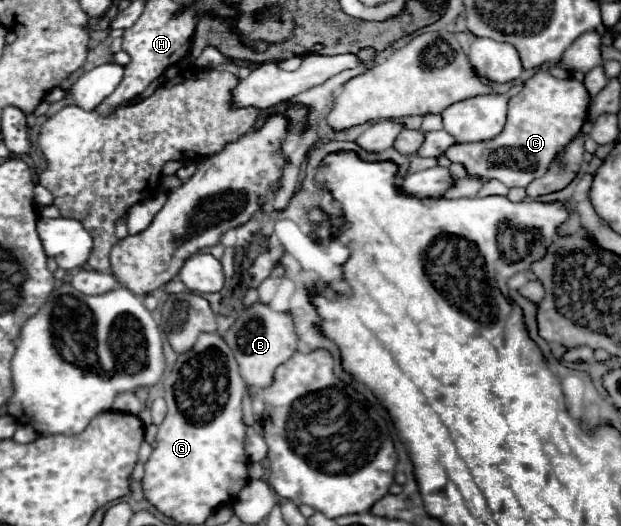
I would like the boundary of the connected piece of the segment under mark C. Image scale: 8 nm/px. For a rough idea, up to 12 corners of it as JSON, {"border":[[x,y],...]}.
{"border":[[536,71],[502,133],[454,143],[466,169],[444,199],[484,181],[526,187],[580,133],[588,93]]}

